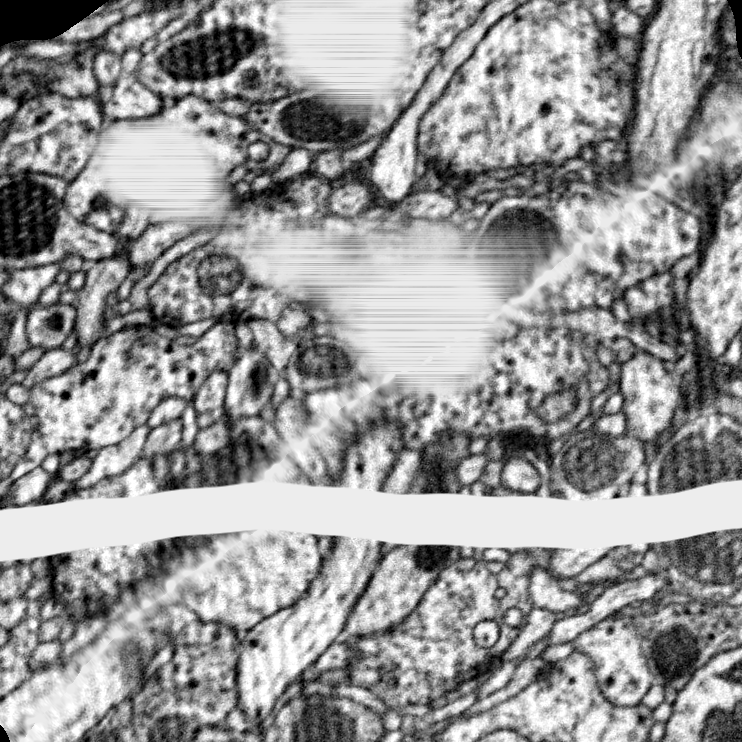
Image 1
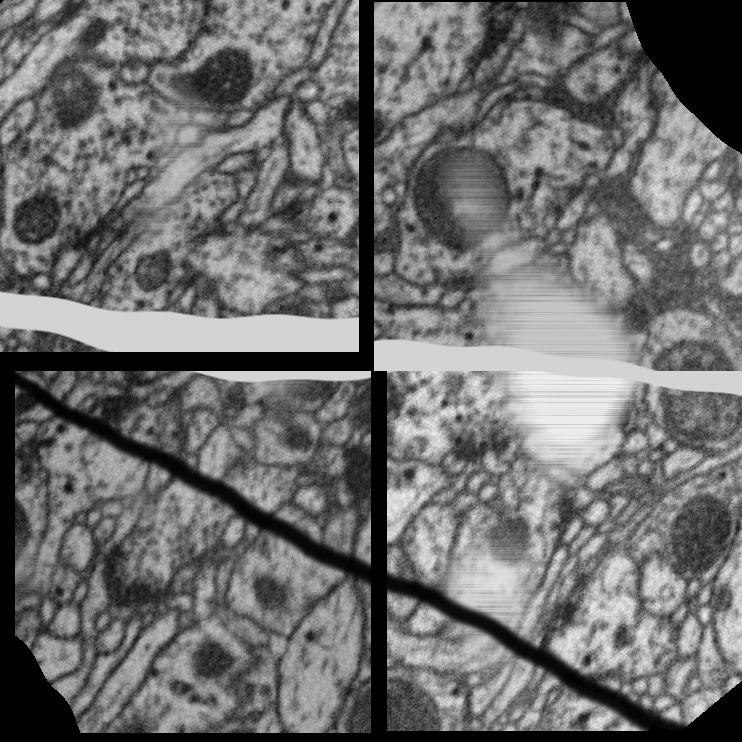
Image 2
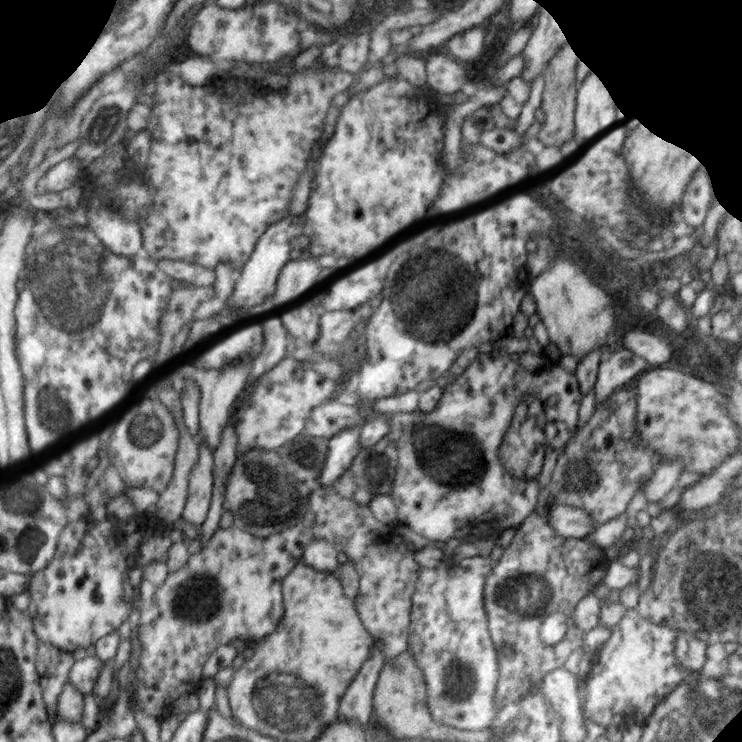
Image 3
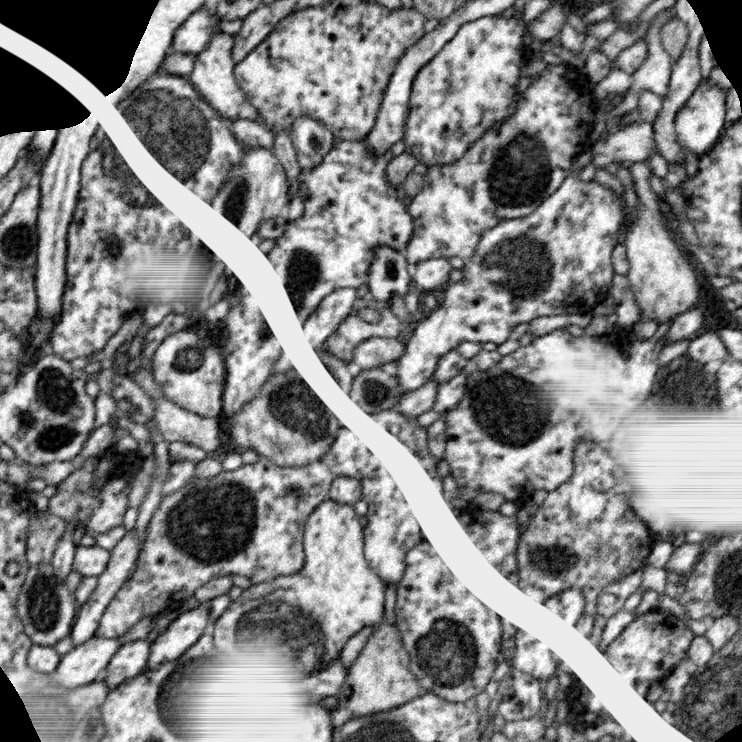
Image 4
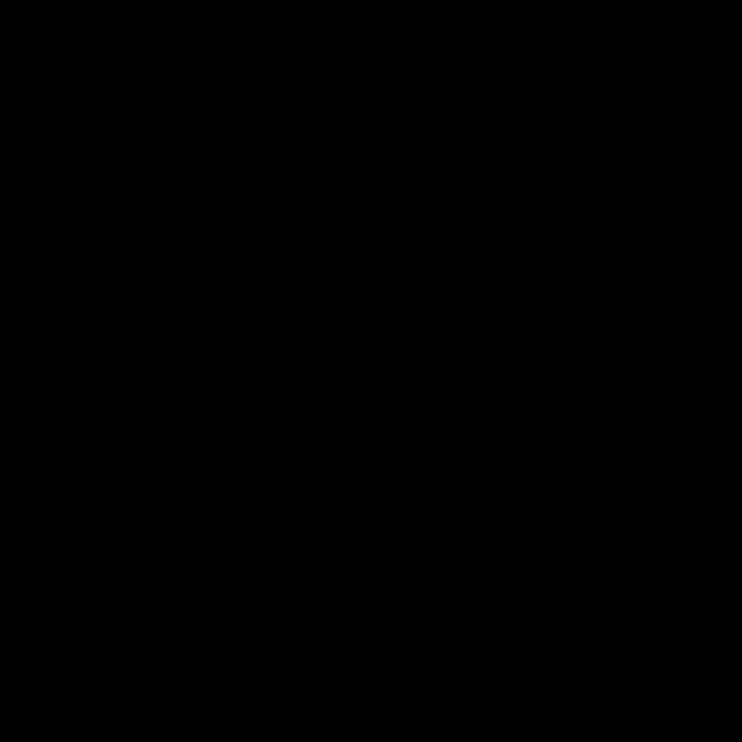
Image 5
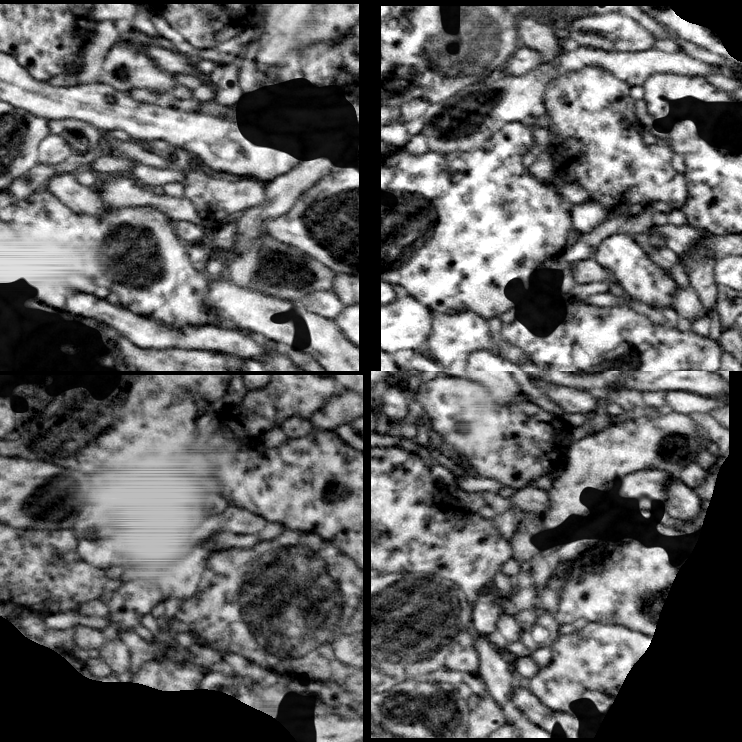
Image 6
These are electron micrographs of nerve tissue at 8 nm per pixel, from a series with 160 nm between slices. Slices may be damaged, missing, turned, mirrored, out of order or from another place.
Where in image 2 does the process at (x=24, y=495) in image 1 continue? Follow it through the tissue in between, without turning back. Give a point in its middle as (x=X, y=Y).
(x=78, y=546)

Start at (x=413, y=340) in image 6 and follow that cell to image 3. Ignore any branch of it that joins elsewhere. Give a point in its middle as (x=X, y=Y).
(x=301, y=315)

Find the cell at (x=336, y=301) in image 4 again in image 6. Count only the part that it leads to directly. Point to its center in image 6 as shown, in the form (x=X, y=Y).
(x=351, y=290)

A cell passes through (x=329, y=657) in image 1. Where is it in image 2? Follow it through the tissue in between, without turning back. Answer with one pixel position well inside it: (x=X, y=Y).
(x=427, y=540)

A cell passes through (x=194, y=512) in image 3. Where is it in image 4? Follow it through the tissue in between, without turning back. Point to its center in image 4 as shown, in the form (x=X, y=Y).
(x=351, y=206)

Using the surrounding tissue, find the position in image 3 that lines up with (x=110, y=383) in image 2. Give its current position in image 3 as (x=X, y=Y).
(x=95, y=477)

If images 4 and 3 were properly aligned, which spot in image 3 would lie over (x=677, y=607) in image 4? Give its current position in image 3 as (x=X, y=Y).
(x=664, y=624)

